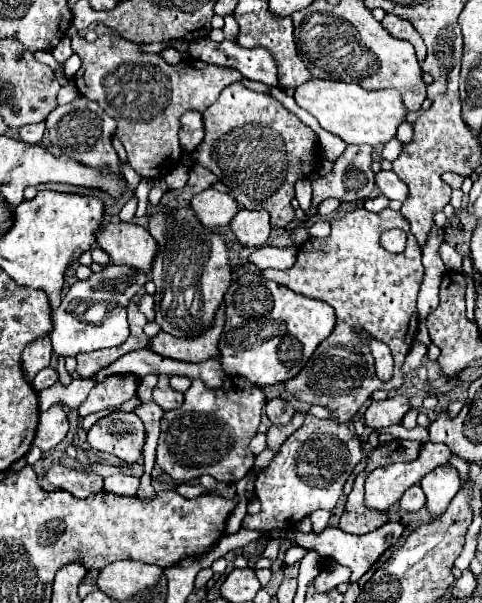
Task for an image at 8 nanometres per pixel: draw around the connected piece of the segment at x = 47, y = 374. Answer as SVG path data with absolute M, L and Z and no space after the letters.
M44 368L44 370L40 370L38 374L36 374L36 378L32 380L32 386L34 386L34 390L42 390L42 388L50 388L54 382L56 382L56 370L54 368Z

